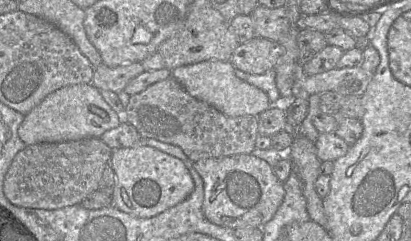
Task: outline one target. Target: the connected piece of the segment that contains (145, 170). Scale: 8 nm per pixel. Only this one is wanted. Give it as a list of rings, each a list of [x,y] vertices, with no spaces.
[[[149,146],[115,149],[109,165],[116,176],[110,205],[135,217],[154,217],[184,201],[195,188],[189,167],[184,161]]]

